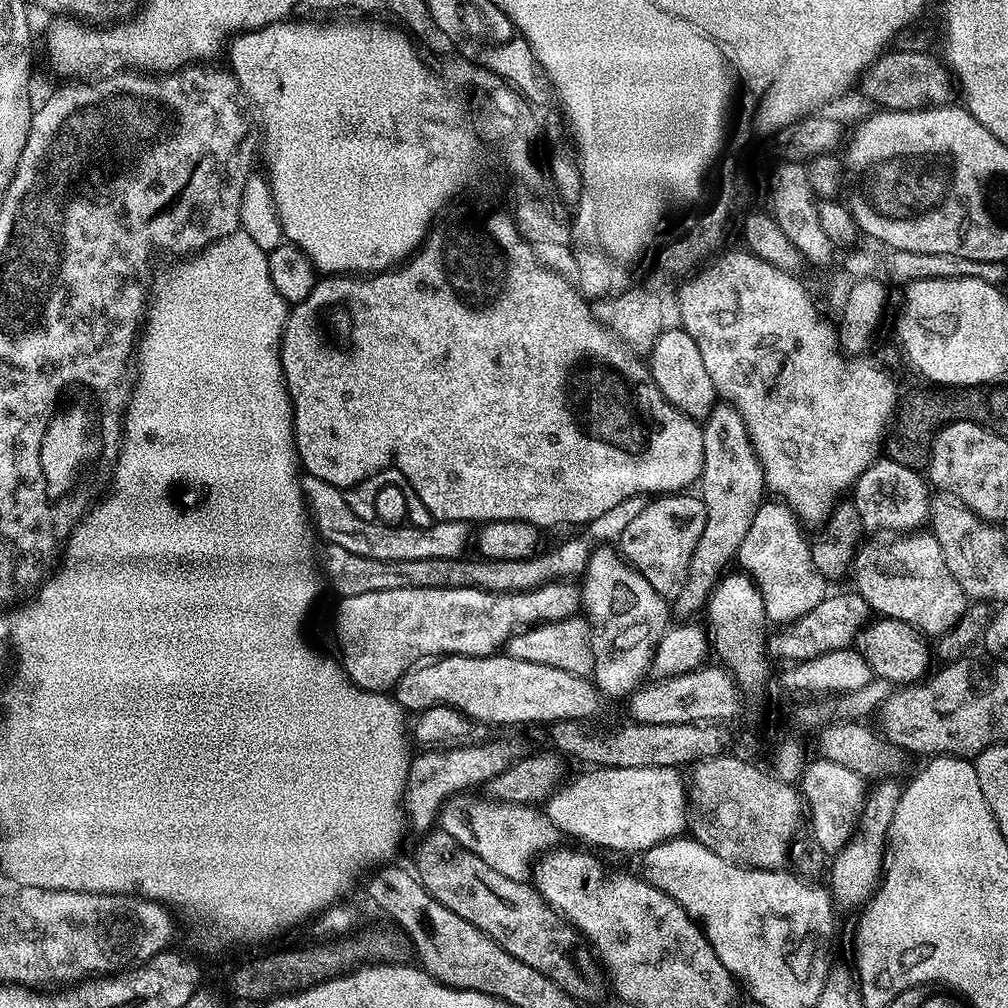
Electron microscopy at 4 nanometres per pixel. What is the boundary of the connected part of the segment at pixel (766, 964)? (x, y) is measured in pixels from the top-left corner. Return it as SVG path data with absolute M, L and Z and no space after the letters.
M684 834L646 850L642 853L642 860L644 860L644 869L642 869L644 879L649 880L654 887L666 894L670 894L690 913L693 920L702 925L704 934L708 937L714 954L718 954L722 966L726 966L729 974L735 976L745 989L752 984L764 982L766 968L774 972L778 967L777 957L773 949L771 952L768 948L760 948L760 936L756 933L760 928L759 922L756 921L756 903L759 902L760 895L764 892L764 883L767 882L769 876L765 869L746 868L742 864L732 864L726 858L718 858L718 854L702 846L702 842Z

